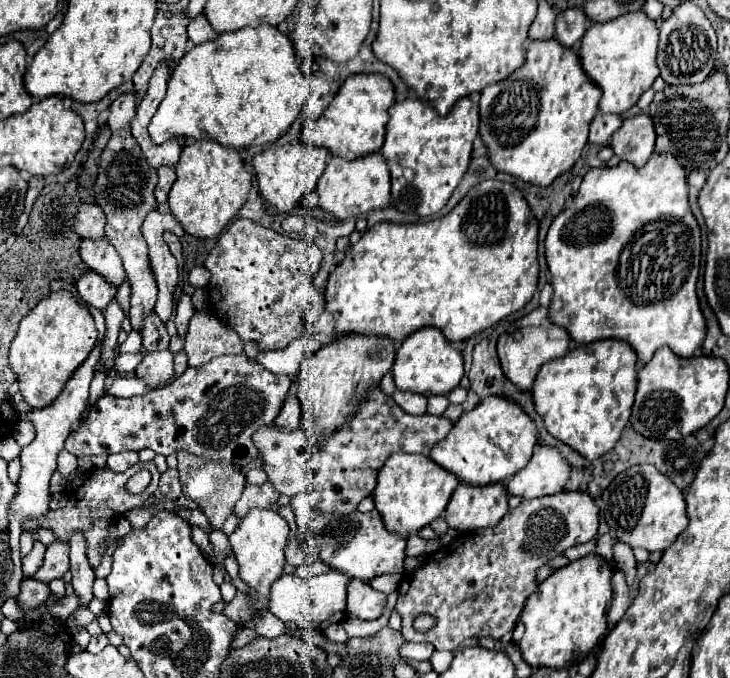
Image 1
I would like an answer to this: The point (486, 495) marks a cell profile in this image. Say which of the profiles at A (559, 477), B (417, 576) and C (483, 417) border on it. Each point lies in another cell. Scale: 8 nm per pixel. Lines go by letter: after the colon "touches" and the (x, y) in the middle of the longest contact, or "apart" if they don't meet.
A: touches (505, 488)
B: touches (487, 526)
C: touches (481, 485)

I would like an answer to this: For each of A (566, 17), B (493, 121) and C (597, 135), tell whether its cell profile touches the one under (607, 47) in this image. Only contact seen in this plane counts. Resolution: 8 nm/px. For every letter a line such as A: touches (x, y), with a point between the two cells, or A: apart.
A: touches (583, 36)
B: touches (590, 78)
C: touches (609, 113)

